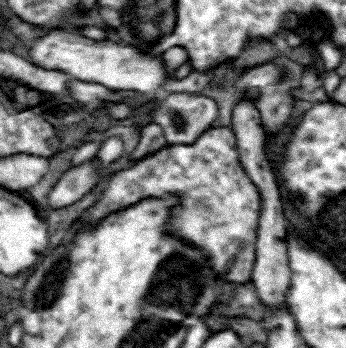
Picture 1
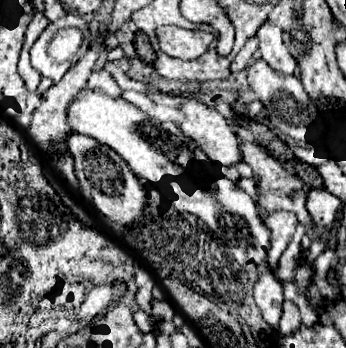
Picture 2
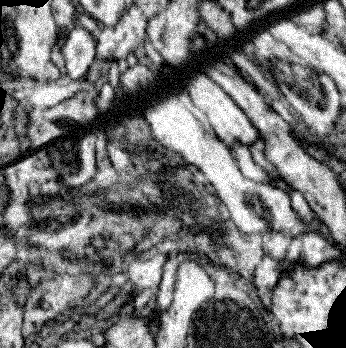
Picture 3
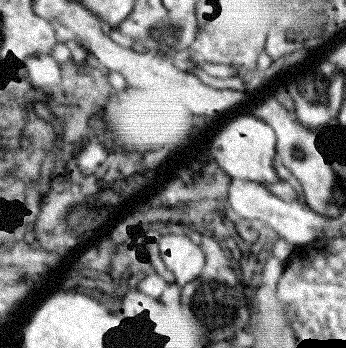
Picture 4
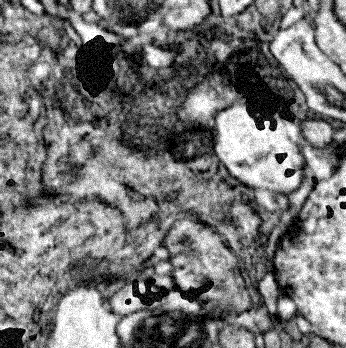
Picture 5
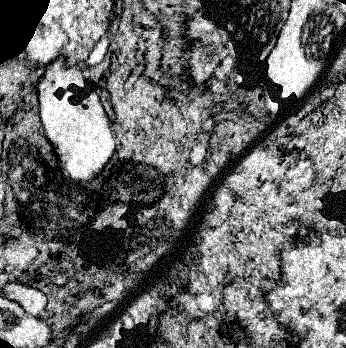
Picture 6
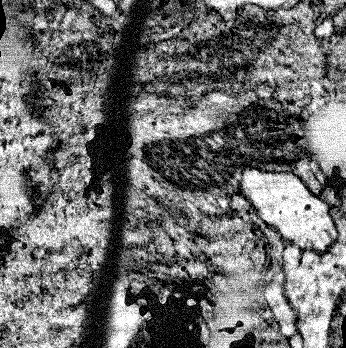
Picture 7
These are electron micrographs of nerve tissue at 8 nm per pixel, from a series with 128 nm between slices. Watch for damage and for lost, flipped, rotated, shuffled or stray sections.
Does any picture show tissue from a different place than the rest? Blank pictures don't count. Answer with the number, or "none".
1

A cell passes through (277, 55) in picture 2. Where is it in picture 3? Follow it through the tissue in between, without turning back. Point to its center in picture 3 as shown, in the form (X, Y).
(315, 49)

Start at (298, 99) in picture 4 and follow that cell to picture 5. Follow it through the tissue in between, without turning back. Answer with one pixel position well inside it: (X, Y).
(319, 78)

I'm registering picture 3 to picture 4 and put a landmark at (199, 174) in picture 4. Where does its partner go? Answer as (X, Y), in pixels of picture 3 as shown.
(202, 169)

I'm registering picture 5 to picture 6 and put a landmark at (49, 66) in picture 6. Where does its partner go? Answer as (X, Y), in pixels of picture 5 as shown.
(324, 190)

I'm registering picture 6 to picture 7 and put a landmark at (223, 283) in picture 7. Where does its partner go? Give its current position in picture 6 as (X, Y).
(155, 69)

